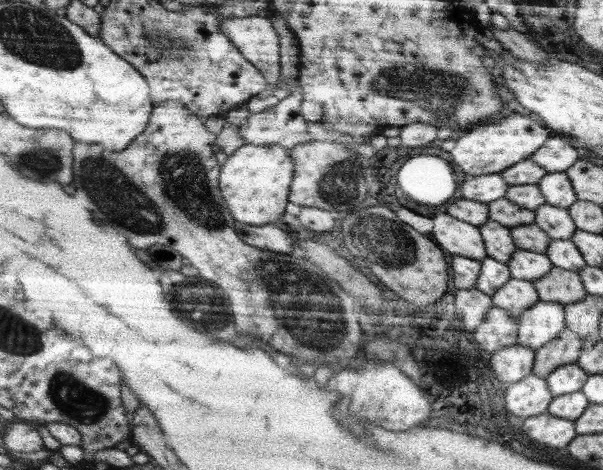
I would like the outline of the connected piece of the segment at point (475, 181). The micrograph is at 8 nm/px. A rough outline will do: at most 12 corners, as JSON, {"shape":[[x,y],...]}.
{"shape":[[500,174],[466,180],[462,196],[492,202],[506,195]]}

